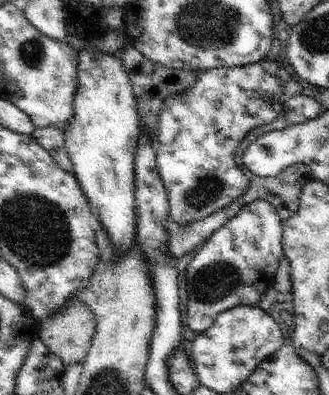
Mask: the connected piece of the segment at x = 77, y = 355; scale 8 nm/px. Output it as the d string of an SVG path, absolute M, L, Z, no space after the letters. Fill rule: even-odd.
M76 302L64 312L41 321L39 326L39 338L64 362L66 369L82 364L94 334L94 314L82 302Z

